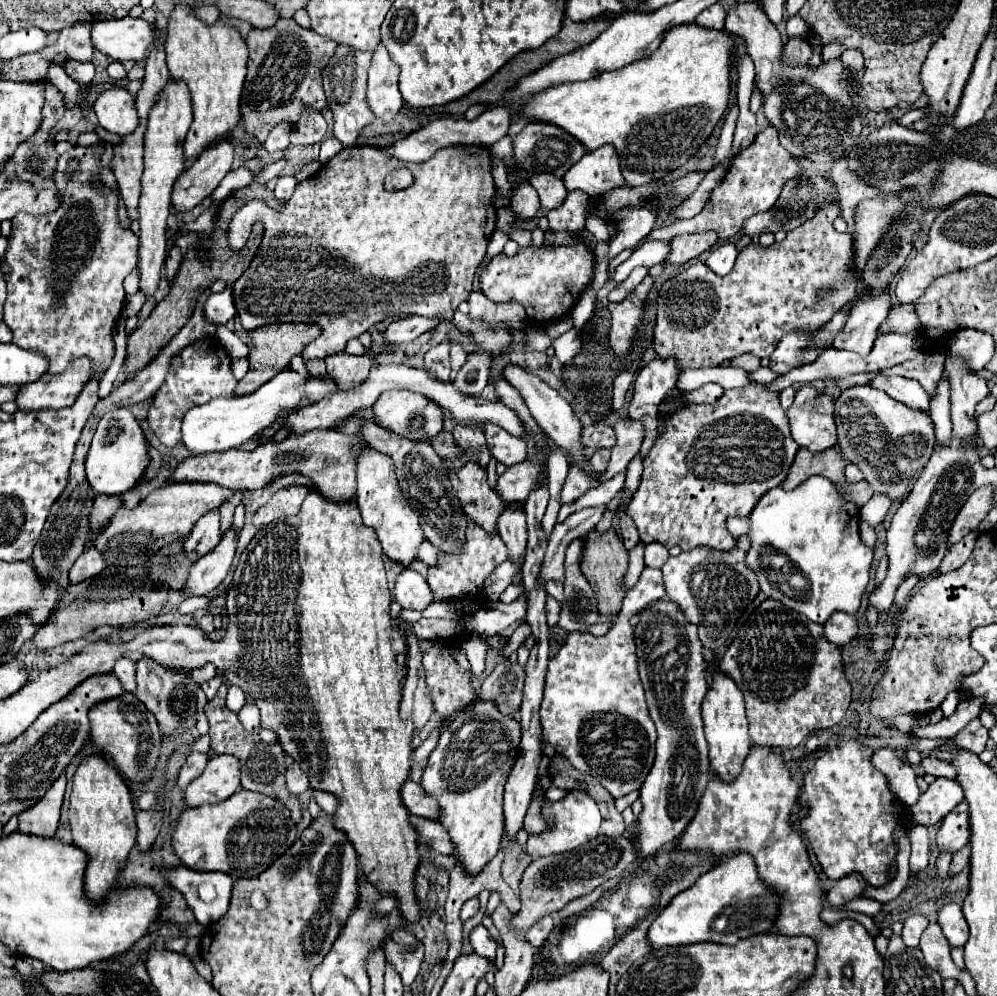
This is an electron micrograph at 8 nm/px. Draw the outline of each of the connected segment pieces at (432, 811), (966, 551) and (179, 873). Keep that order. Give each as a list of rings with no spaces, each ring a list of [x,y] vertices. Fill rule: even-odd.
[[[407,781],[401,789],[401,799],[405,803],[405,807],[417,815],[417,817],[425,817],[425,819],[433,819],[439,821],[439,803],[435,801],[435,797],[427,795],[427,791],[413,781]]]
[[[969,533],[959,543],[951,545],[947,549],[947,553],[945,553],[945,559],[939,565],[939,571],[941,573],[949,573],[949,571],[959,569],[969,559],[969,555],[973,551],[973,545],[975,545],[975,539],[977,539],[977,533]]]
[[[161,865],[161,873],[171,887],[175,887],[195,913],[195,919],[207,927],[229,909],[229,891],[233,879],[227,873],[199,873],[191,871],[185,865],[165,867]]]

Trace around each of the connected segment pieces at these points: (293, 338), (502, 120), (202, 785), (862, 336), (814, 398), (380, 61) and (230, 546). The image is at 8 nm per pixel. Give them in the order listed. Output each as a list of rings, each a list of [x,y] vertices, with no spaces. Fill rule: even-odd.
[[[279,323],[279,325],[265,325],[259,327],[255,331],[249,331],[249,373],[237,383],[235,393],[243,395],[243,393],[251,393],[255,389],[259,389],[259,385],[263,385],[263,381],[271,381],[271,377],[275,377],[281,372],[289,361],[303,351],[303,347],[307,343],[311,343],[313,339],[317,339],[321,333],[319,325],[303,325],[303,323]],[[267,361],[267,363],[263,363]]]
[[[493,107],[483,111],[477,119],[453,119],[453,117],[441,117],[437,121],[431,121],[427,127],[407,135],[405,139],[399,139],[391,145],[381,147],[389,157],[397,157],[401,161],[427,161],[437,149],[449,147],[449,145],[493,145],[503,135],[507,135],[507,129],[513,121],[513,113],[505,107]]]
[[[233,755],[211,757],[205,771],[185,789],[189,807],[203,803],[219,803],[239,789],[239,761]]]
[[[859,289],[859,297],[847,319],[847,329],[835,337],[833,349],[845,349],[859,355],[867,355],[877,339],[877,329],[885,321],[891,309],[889,295],[871,295]]]
[[[803,385],[797,391],[793,405],[787,409],[791,435],[799,447],[811,453],[821,453],[837,445],[833,399],[825,393],[817,393],[811,385]]]
[[[379,41],[369,67],[367,101],[375,117],[379,117],[381,121],[391,121],[401,111],[403,99],[397,87],[397,79],[399,79],[399,65],[391,61],[391,55],[387,53],[385,45]]]
[[[229,529],[227,535],[221,537],[215,551],[211,551],[209,555],[201,557],[197,563],[191,565],[181,591],[187,595],[199,597],[199,595],[207,595],[213,589],[217,589],[229,573],[229,567],[235,557],[235,547],[237,547],[235,531]]]

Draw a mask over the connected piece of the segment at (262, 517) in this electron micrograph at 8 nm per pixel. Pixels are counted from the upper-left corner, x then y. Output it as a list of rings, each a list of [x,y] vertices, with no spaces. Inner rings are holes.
[[[289,487],[289,489],[277,491],[271,497],[271,501],[255,513],[253,523],[255,525],[267,525],[267,523],[271,523],[271,521],[275,521],[279,517],[299,513],[301,503],[307,497],[307,493],[309,493],[309,489],[305,489],[305,487]]]

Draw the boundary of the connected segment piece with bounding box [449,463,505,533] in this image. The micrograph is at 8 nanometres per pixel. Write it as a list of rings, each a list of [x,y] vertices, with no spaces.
[[[469,463],[455,473],[449,473],[449,481],[463,503],[467,517],[481,529],[487,529],[487,533],[497,533],[495,521],[499,519],[499,513],[503,513],[505,503],[499,501],[499,495],[489,487],[487,473],[477,463]]]

